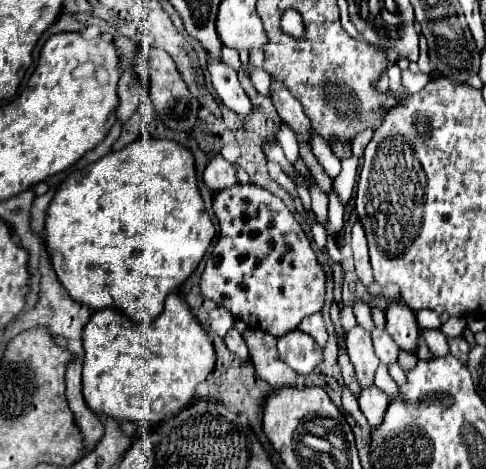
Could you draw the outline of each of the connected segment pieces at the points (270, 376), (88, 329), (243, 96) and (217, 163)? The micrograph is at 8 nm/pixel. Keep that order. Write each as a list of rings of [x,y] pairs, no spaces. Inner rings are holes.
[[[249,329],[243,333],[243,339],[249,347],[251,363],[263,381],[267,381],[275,391],[281,387],[297,387],[297,373],[289,371],[289,367],[281,363],[275,347],[277,339],[273,339],[273,335]]]
[[[177,291],[167,295],[163,313],[147,325],[125,319],[125,315],[113,307],[95,311],[83,329],[83,349],[83,397],[91,411],[109,415],[117,421],[149,423],[150,426],[177,415],[177,411],[183,411],[193,401],[195,387],[205,381],[215,367],[213,343]]]
[[[209,59],[209,73],[211,73],[215,91],[227,109],[231,109],[241,119],[249,117],[255,111],[251,99],[247,97],[247,93],[243,91],[241,83],[237,79],[237,71],[233,71],[231,67],[227,67],[221,61]]]
[[[213,155],[209,159],[203,179],[205,179],[207,187],[211,187],[213,191],[223,191],[223,189],[229,189],[239,183],[235,167],[231,163],[227,163],[221,155]]]

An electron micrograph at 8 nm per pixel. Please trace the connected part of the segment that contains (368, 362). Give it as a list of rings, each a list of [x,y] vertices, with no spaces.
[[[359,325],[347,333],[347,351],[349,351],[349,359],[355,367],[355,377],[357,377],[359,387],[361,389],[371,387],[373,375],[375,375],[375,369],[379,367],[379,363],[373,353],[369,333],[365,333]]]

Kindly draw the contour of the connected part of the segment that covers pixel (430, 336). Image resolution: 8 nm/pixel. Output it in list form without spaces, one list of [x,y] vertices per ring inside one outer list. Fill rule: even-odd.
[[[433,329],[433,331],[421,331],[421,337],[427,341],[431,353],[435,357],[445,357],[449,355],[449,341],[443,333],[439,333],[439,329]]]

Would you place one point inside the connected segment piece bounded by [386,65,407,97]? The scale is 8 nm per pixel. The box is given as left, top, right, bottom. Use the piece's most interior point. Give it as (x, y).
(395, 84)

